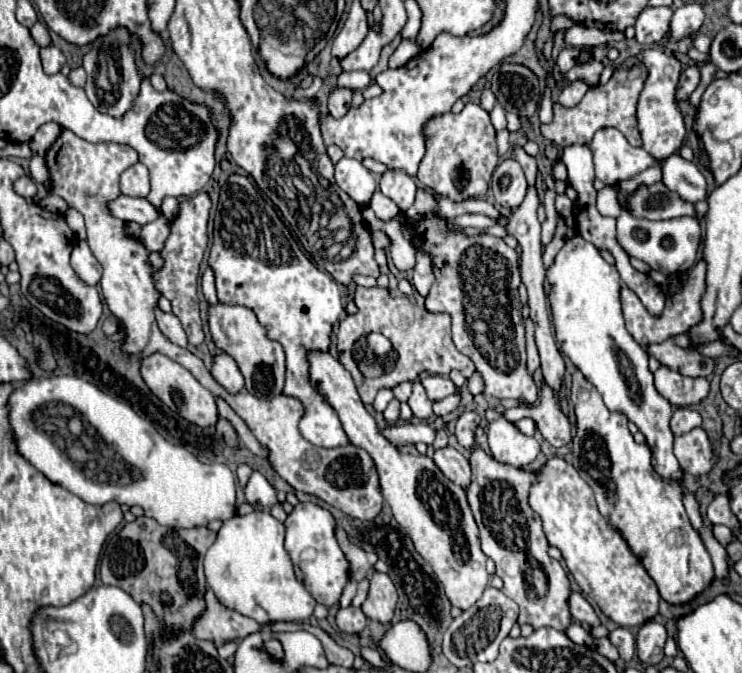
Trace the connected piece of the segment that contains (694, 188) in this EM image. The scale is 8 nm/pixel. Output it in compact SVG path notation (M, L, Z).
M673 154L663 162L661 168L663 168L663 184L671 192L677 192L685 202L695 204L707 198L705 178L693 162L683 160L679 154Z

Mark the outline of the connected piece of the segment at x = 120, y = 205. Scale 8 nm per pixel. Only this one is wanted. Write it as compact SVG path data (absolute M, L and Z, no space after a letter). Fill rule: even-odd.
M117 196L107 204L109 212L123 220L123 222L137 222L137 224L147 224L153 222L159 216L159 210L153 208L145 198L131 198L131 196Z

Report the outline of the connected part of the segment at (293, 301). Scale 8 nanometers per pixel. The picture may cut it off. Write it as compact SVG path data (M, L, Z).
M231 174L219 192L209 266L215 272L219 302L251 308L259 324L265 328L267 338L283 346L287 354L287 380L283 394L303 404L303 416L299 422L303 438L325 448L349 444L337 412L311 382L307 360L309 350L327 352L331 346L333 324L345 312L339 286L327 272L319 270L307 258L277 212L265 206L255 184L243 174Z

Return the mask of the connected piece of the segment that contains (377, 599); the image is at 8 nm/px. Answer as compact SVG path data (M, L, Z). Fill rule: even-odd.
M375 572L371 578L369 596L363 604L365 616L389 626L393 612L395 612L395 604L397 604L397 590L395 590L391 578L387 574Z

